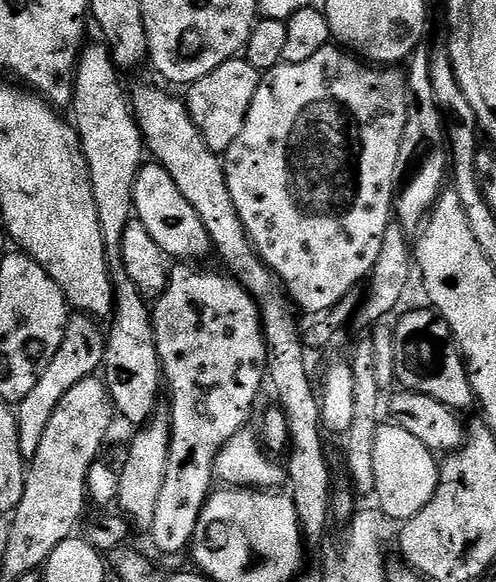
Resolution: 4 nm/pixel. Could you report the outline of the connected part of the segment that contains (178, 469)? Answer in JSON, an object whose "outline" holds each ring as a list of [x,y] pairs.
{"outline":[[[176,263],[171,266],[168,274],[168,286],[166,291],[162,291],[160,297],[155,298],[151,306],[152,326],[154,327],[154,339],[156,340],[156,350],[160,360],[162,370],[162,381],[166,386],[166,404],[172,415],[172,438],[170,439],[170,463],[166,463],[166,479],[162,486],[162,491],[158,495],[158,504],[154,510],[154,523],[146,530],[147,536],[152,536],[152,545],[160,553],[180,553],[189,548],[195,527],[198,525],[199,516],[202,515],[204,504],[207,503],[209,494],[213,492],[214,478],[216,477],[216,457],[234,439],[234,435],[245,432],[248,420],[252,417],[252,408],[256,405],[256,400],[260,397],[260,388],[266,385],[266,374],[268,372],[268,348],[264,342],[264,326],[260,324],[260,309],[256,306],[256,301],[251,295],[240,286],[239,281],[231,275],[223,272],[211,273],[210,270],[200,270],[196,263]]]}

